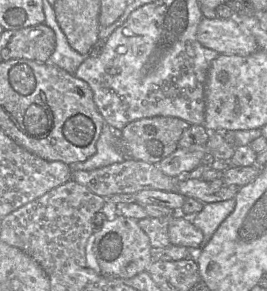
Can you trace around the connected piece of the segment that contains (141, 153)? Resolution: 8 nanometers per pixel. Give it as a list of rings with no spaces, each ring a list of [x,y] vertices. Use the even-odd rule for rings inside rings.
[[[170,116],[132,121],[121,130],[123,152],[128,158],[157,164],[178,148],[182,133],[190,125]]]

